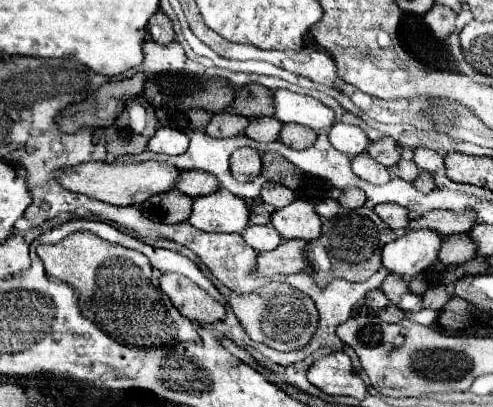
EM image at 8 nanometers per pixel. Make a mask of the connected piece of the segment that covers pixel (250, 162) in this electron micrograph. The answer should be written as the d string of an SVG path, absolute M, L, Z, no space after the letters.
M238 148L230 156L230 170L232 170L232 176L240 182L254 180L256 176L260 176L260 170L262 170L260 154L254 148Z

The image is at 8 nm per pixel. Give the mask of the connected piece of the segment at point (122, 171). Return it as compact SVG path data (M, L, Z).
M84 162L72 168L66 168L64 172L58 172L58 182L78 194L86 194L88 198L114 204L114 206L130 206L130 204L142 204L144 200L152 198L154 194L172 190L172 184L176 184L176 176L180 176L180 170L168 162Z

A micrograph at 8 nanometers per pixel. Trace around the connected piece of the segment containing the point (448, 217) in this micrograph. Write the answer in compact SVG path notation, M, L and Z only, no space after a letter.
M432 210L432 212L412 220L408 224L408 230L412 230L412 228L430 228L430 230L436 230L444 236L450 236L450 234L468 232L468 228L472 228L474 222L476 222L476 212L474 210L466 210L466 212Z

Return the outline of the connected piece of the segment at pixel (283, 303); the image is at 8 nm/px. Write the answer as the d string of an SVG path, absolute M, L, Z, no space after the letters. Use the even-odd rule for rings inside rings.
M204 264L200 266L200 270L216 284L216 288L222 294L226 294L226 300L232 306L236 318L240 320L246 334L254 342L262 342L274 350L294 352L294 350L304 348L310 342L310 338L314 336L316 326L318 326L318 310L316 310L312 298L304 296L304 292L300 292L284 282L268 282L268 284L264 284L264 288L258 288L256 292L252 292L248 296L240 296L240 294L232 292L230 288L224 288L224 284L218 284L218 280L212 276L212 272L208 268L204 268Z

